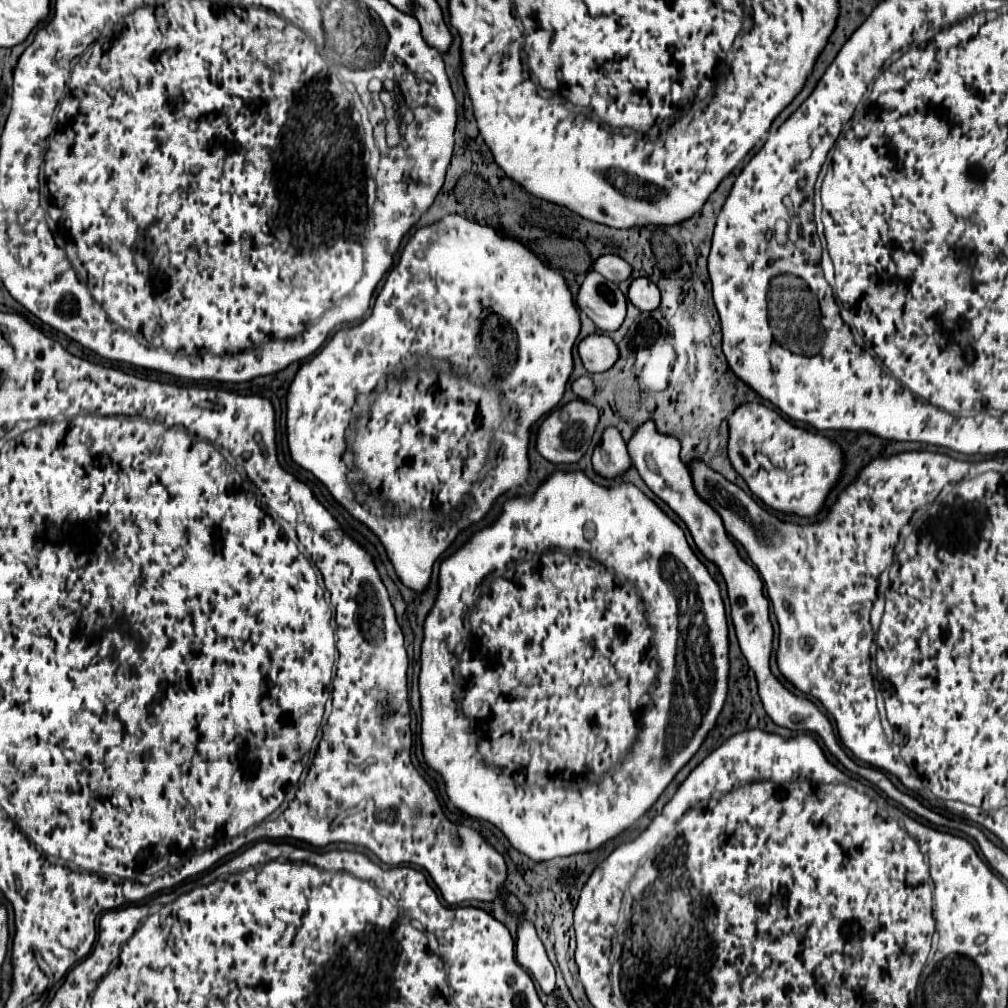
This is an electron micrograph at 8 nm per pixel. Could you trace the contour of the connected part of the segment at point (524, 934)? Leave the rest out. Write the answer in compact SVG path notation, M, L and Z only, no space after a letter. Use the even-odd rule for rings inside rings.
M528 919L520 921L518 941L516 941L516 959L522 967L526 967L534 979L540 983L544 993L554 993L556 977L550 959L546 957L544 945L536 935L534 925Z

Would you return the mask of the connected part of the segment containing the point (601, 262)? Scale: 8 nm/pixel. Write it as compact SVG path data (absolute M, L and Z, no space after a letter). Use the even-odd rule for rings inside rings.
M602 255L594 261L594 271L598 271L600 275L604 275L606 279L620 283L624 279L628 279L630 275L630 265L624 259L618 259L616 255Z

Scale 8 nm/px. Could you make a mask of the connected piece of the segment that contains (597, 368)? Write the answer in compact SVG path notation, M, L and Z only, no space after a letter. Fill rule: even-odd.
M588 335L578 343L580 359L590 373L602 373L614 365L618 359L616 343L606 335Z

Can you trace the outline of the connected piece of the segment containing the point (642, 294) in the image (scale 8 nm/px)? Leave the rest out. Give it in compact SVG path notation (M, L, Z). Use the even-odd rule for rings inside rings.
M636 277L630 283L628 289L628 299L632 301L632 305L636 305L640 311L652 311L660 305L660 291L658 287L646 279L646 277Z

